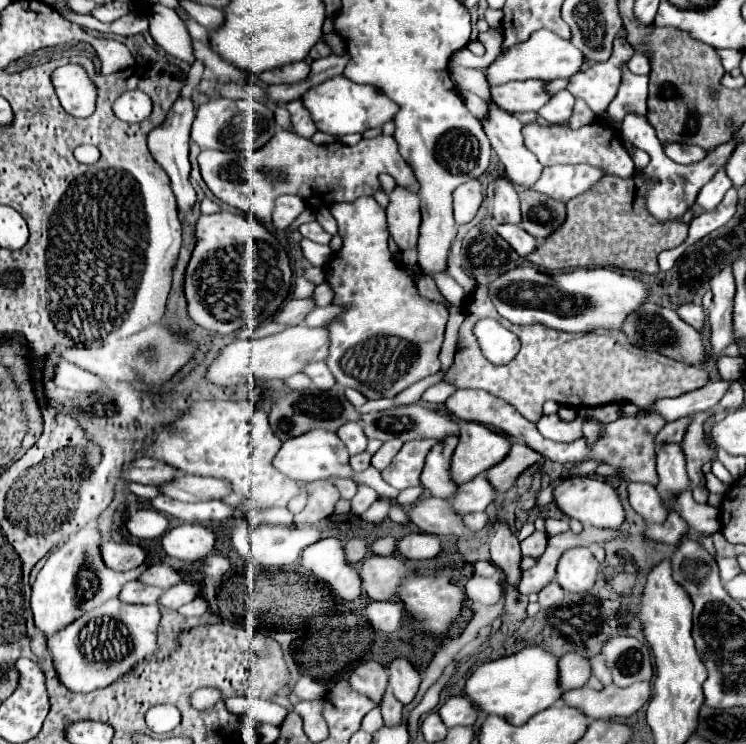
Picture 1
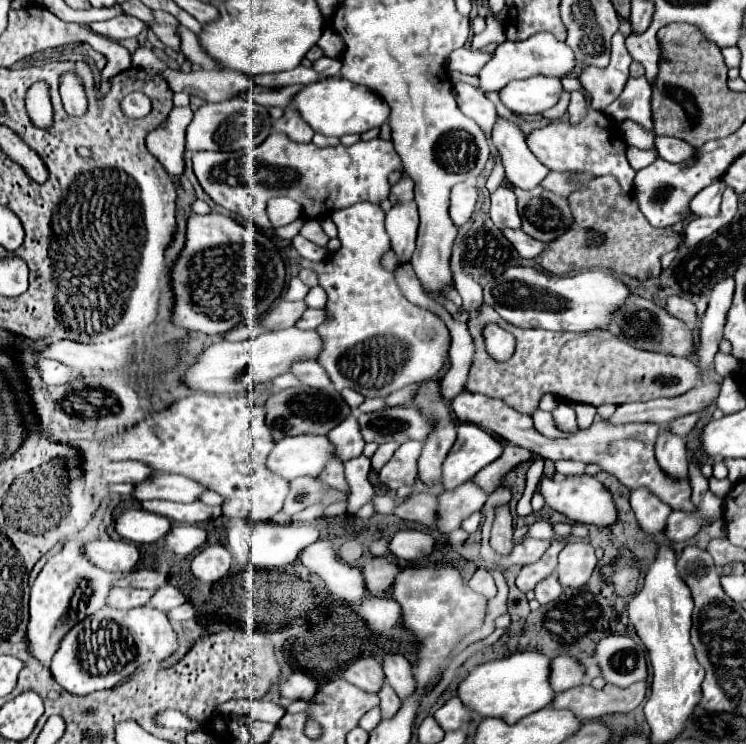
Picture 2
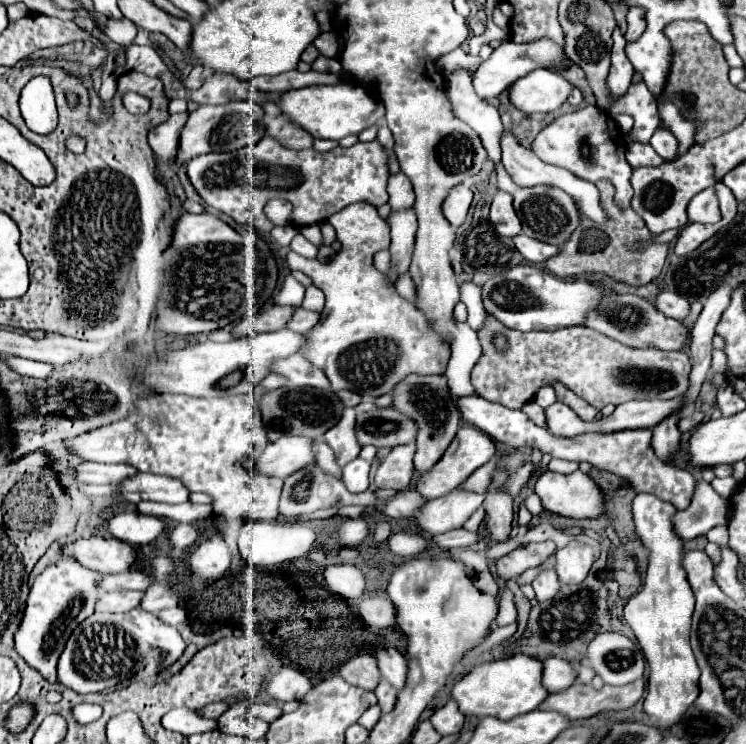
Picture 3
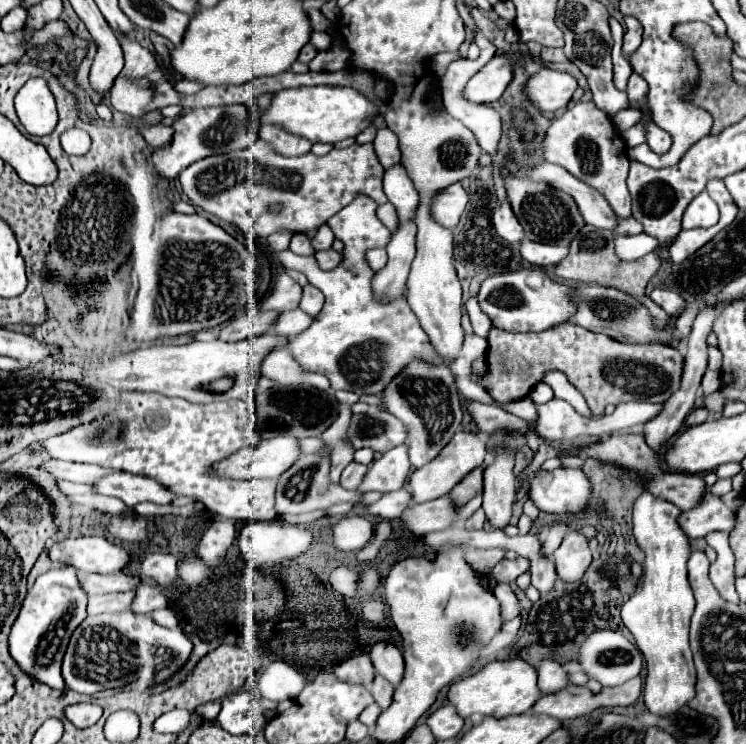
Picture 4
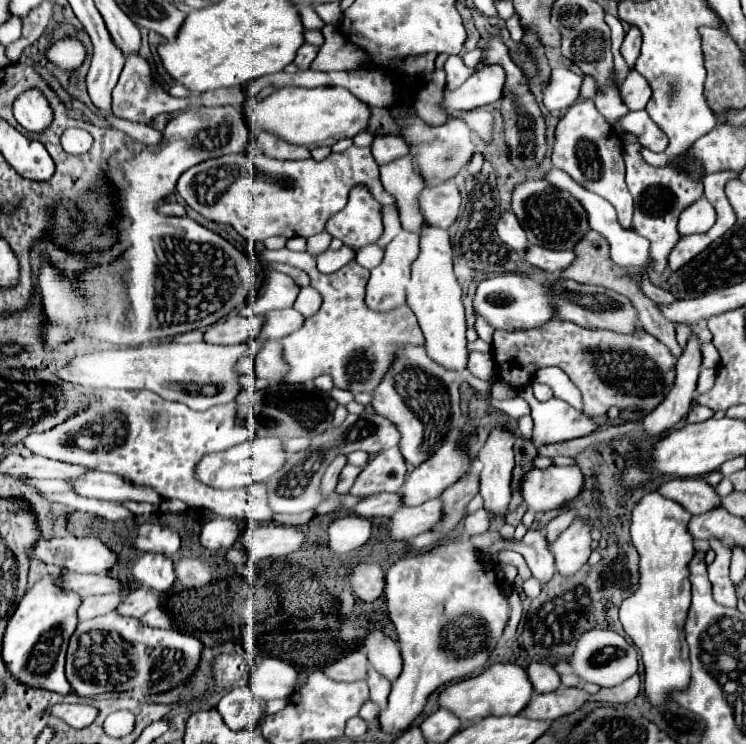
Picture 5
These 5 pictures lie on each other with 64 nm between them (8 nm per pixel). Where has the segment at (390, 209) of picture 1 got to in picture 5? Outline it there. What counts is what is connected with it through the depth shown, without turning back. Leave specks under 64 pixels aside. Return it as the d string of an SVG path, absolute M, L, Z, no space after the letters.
M402 230L388 246L386 246L386 254L384 254L384 262L374 268L366 286L366 304L372 310L380 310L386 312L388 308L396 308L400 304L406 304L406 284L408 284L408 276L410 276L410 266L416 260L420 252L418 246L418 234Z

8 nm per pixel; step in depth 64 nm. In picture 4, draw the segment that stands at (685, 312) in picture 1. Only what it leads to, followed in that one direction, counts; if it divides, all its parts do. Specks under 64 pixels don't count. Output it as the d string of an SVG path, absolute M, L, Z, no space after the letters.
M654 290L654 292L650 294L650 298L652 298L664 312L668 312L668 316L674 316L674 318L678 318L680 312L686 308L686 302L680 298L680 294L670 292L670 290Z

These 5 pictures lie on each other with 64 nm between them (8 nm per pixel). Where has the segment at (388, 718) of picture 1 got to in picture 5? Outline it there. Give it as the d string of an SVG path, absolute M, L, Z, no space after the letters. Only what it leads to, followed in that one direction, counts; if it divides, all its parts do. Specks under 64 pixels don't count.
M374 668L368 670L366 682L368 682L368 688L370 688L370 700L376 702L380 706L380 710L384 710L386 704L388 704L388 694L390 694L392 684L384 676L380 676L380 672L376 672Z

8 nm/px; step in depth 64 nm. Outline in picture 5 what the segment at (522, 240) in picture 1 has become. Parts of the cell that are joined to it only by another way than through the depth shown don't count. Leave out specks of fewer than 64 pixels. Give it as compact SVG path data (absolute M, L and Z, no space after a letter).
M532 244L524 252L524 260L546 272L560 272L572 262L572 250L548 250Z

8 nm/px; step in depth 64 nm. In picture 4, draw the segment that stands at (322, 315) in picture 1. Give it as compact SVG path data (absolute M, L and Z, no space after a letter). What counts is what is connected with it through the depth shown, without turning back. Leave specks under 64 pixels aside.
M296 308L296 310L290 310L290 312L282 312L280 314L280 320L276 322L276 328L274 328L274 334L280 334L280 336L296 336L300 332L304 332L310 324L312 324L312 316L308 316L304 310Z

